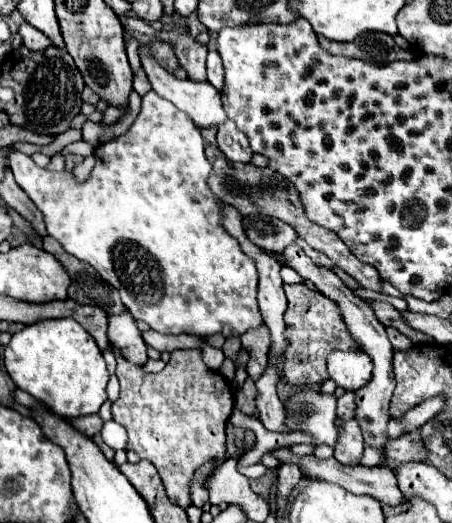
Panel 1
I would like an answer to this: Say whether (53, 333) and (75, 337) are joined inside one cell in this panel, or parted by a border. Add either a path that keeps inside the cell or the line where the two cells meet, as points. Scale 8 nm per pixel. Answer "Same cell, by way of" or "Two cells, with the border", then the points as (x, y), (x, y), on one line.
Same cell, by way of (54, 337)

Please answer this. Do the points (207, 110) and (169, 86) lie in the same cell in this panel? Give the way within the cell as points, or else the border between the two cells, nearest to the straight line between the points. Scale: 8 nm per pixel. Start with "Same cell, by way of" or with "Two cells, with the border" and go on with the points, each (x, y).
Same cell, by way of (193, 102), (178, 91)

